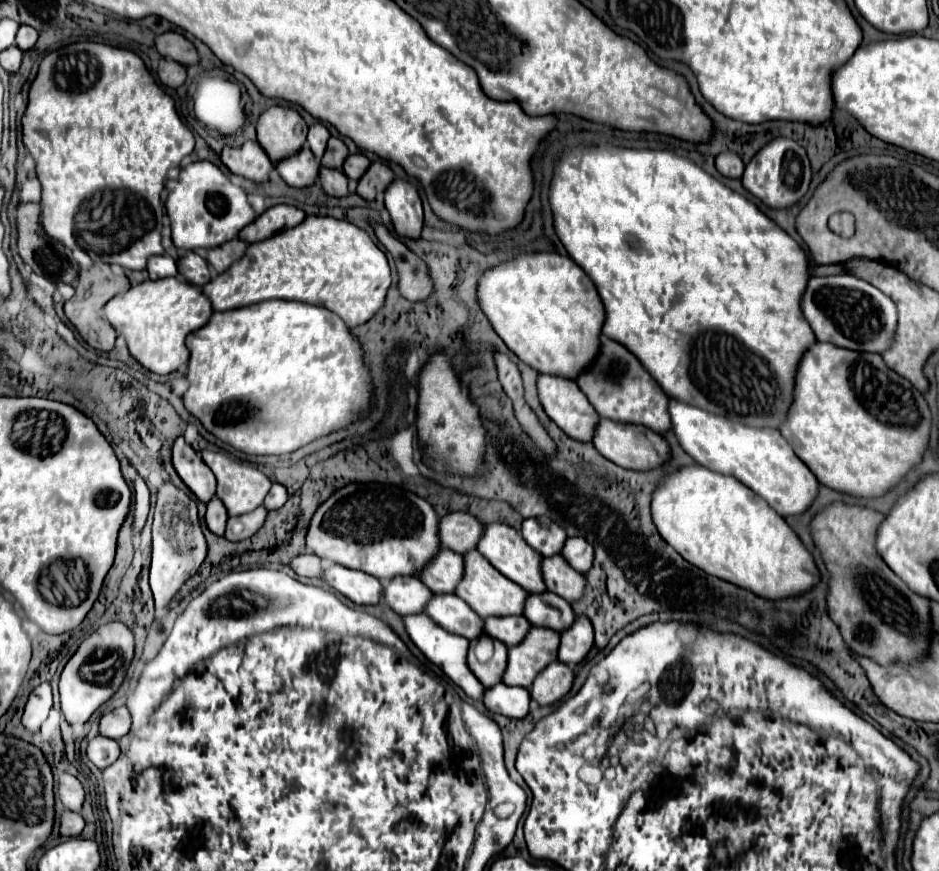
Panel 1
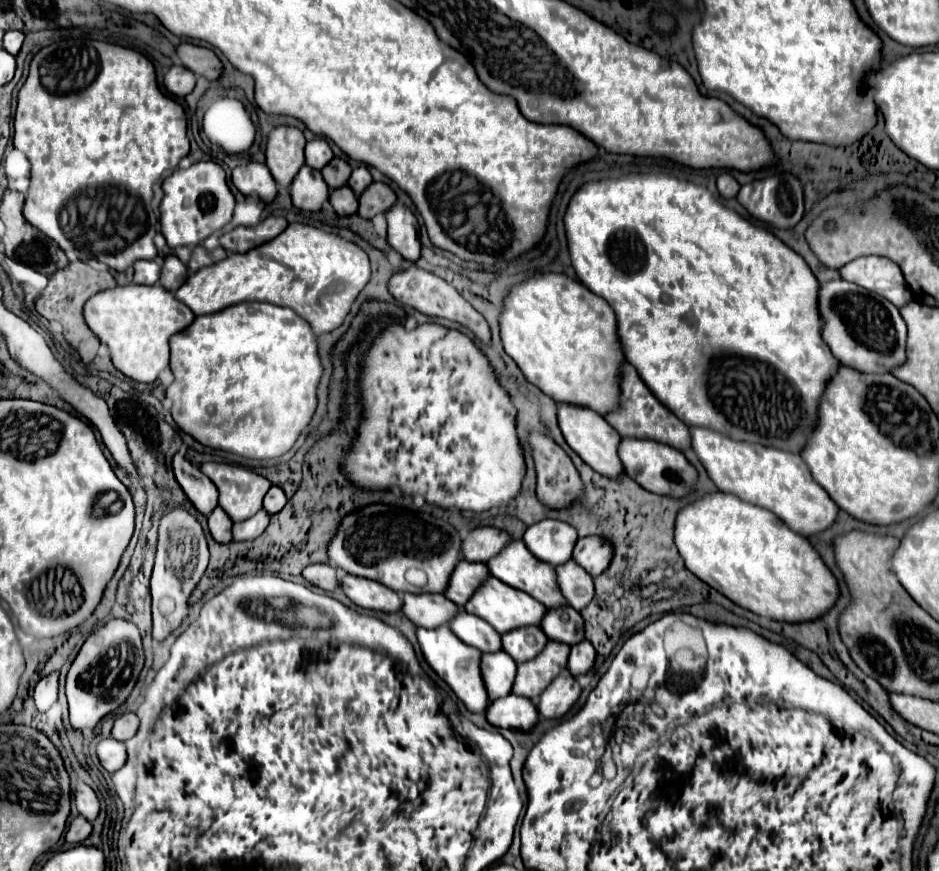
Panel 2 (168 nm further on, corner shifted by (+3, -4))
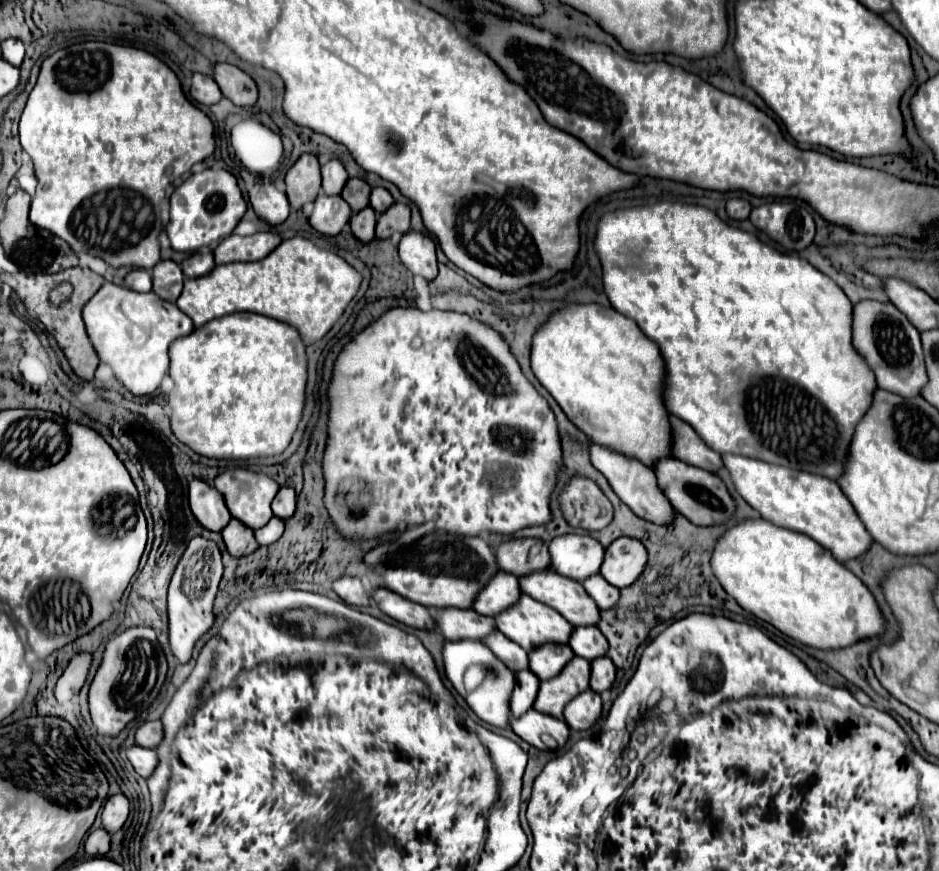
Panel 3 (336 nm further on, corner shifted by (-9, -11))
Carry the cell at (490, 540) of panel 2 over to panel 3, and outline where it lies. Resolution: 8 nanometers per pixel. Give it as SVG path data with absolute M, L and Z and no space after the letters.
M512 538L496 546L500 570L514 576L528 576L532 572L550 568L548 544L536 538Z

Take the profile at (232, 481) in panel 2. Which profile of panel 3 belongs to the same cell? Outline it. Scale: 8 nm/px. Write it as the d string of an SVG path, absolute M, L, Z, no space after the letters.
M232 470L216 476L214 484L216 490L224 496L230 514L248 528L258 530L272 518L270 502L280 486L266 474Z

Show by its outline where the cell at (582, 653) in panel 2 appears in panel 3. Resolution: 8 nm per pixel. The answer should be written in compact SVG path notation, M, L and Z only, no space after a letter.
M600 658L592 662L592 676L590 676L590 688L594 692L604 692L614 684L616 678L616 666L612 664L610 658Z

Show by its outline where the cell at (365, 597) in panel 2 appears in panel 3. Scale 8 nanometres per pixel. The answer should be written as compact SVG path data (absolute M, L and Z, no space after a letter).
M388 588L374 590L372 600L380 606L380 610L384 614L388 614L390 618L394 618L406 626L420 628L420 630L434 630L436 628L436 622L426 606L416 604L408 598L402 598L400 594L396 594Z

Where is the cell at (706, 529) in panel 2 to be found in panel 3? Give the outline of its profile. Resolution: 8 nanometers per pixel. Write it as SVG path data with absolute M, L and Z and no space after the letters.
M748 520L728 530L714 548L712 570L724 590L736 598L736 602L762 618L764 622L778 628L782 634L818 648L818 650L840 650L848 648L860 640L874 638L886 632L886 618L876 604L872 592L854 576L844 564L840 564L826 548L822 548L812 538L774 526L768 520Z

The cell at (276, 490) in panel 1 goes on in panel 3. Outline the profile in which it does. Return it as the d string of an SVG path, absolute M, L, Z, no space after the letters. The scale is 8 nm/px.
M282 486L272 500L272 512L282 520L290 518L296 510L296 492L290 486Z

